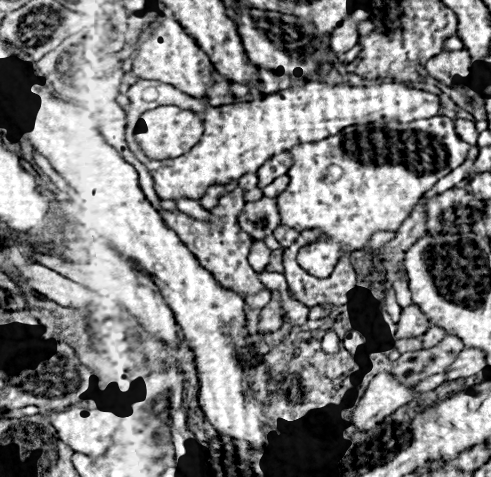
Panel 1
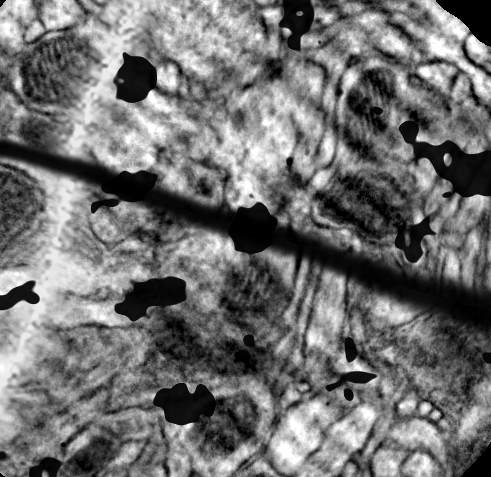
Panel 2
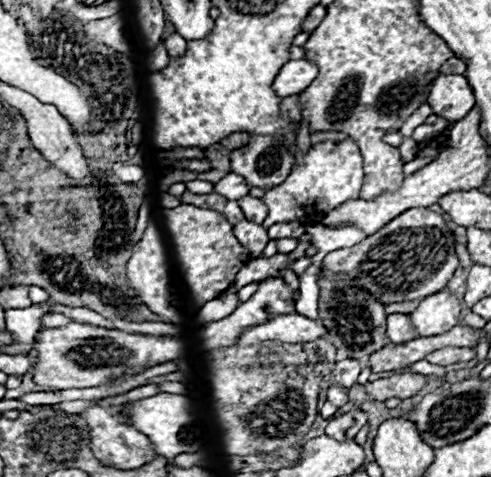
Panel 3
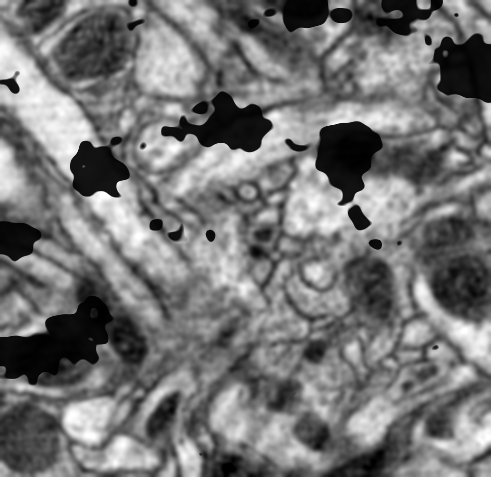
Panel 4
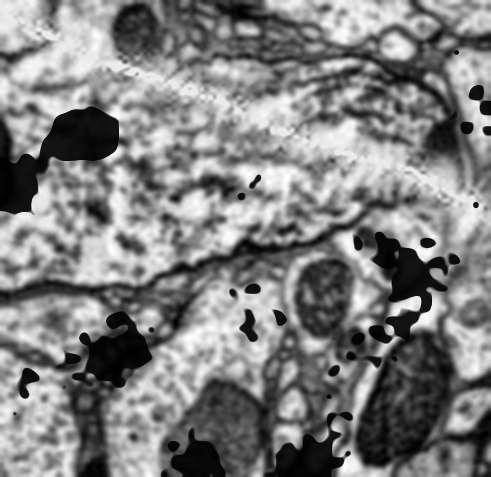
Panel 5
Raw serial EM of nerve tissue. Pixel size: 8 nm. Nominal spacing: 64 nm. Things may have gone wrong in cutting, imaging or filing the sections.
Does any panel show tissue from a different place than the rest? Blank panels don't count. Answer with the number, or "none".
5

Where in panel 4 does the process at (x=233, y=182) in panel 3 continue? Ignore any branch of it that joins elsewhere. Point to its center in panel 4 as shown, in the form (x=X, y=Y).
(x=250, y=192)

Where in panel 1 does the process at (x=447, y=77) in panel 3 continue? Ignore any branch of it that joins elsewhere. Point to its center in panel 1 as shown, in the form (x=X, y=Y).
(x=453, y=68)

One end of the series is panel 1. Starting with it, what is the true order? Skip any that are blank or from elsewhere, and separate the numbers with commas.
1, 4, 2, 3

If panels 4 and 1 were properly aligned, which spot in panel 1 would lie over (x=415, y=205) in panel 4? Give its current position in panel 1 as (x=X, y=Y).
(x=414, y=193)

